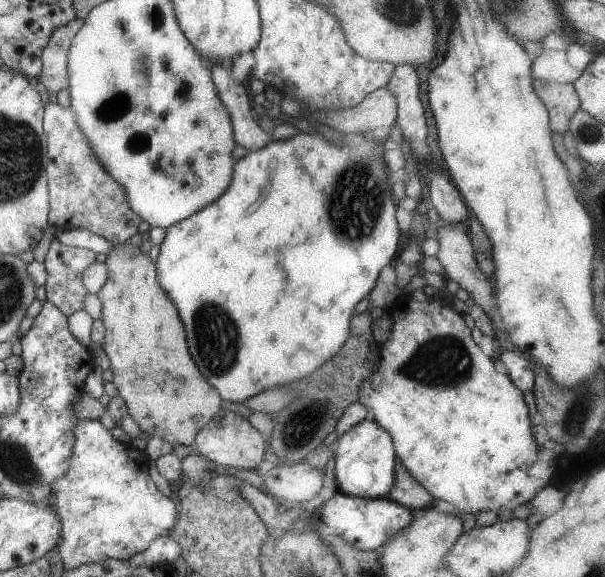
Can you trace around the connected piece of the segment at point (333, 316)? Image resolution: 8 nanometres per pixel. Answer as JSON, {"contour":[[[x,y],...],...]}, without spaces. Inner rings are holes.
{"contour":[[[299,131],[292,139],[272,140],[264,149],[249,151],[235,162],[232,183],[222,197],[218,197],[214,203],[206,205],[192,217],[166,228],[166,236],[160,244],[160,253],[156,261],[156,281],[158,285],[162,285],[162,289],[168,291],[172,301],[178,305],[180,317],[186,327],[190,353],[204,377],[210,381],[210,385],[220,393],[222,400],[244,403],[266,389],[284,388],[288,383],[300,381],[322,367],[346,345],[350,335],[351,318],[355,315],[354,307],[376,287],[382,268],[395,263],[394,257],[400,245],[403,226],[396,220],[396,199],[388,183],[392,176],[388,175],[384,156],[372,153],[380,147],[376,139],[377,134],[346,134],[336,145],[326,141],[317,131],[313,135],[304,135]]]}

